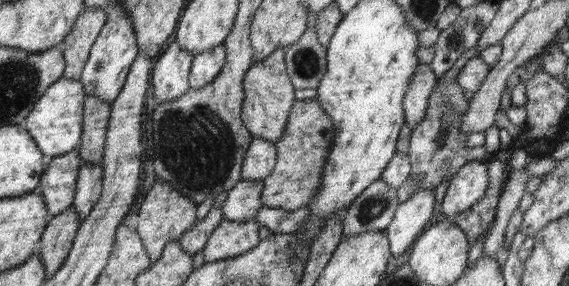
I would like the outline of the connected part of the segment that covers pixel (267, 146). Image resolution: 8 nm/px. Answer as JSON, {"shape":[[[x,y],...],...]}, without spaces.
{"shape":[[[252,136],[251,143],[244,155],[241,180],[265,180],[275,169],[276,146],[269,140]]]}

